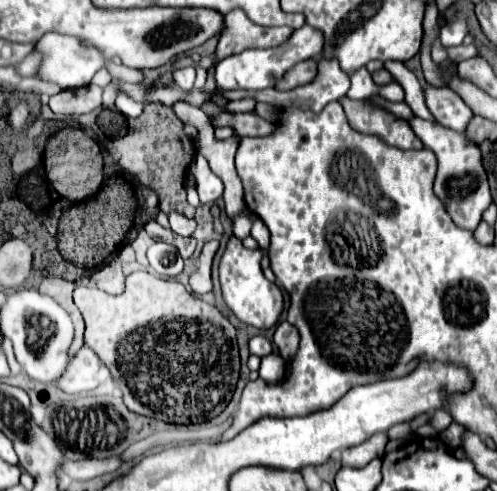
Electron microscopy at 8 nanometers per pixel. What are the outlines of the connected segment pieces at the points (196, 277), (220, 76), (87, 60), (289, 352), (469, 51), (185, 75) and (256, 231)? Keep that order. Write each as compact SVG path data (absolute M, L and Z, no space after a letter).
M218 240L206 242L206 246L202 248L202 254L200 254L200 266L190 276L192 292L198 294L198 296L212 292L212 260L214 260L214 254L216 254L218 246L220 246Z
M302 26L292 32L292 36L276 46L266 50L244 50L240 54L234 54L230 58L224 58L216 64L216 84L224 90L266 90L274 88L276 82L298 62L304 62L308 58L314 58L316 52L322 50L322 36L314 32L310 26Z
M48 32L48 34L44 34L38 40L36 50L40 50L44 54L44 64L42 64L40 72L38 72L38 76L42 80L56 82L62 88L82 88L82 86L88 86L98 70L108 68L106 66L108 58L98 48L86 46L82 40L78 40L74 36L62 36L62 34L56 34L56 32Z
M282 321L276 326L276 332L274 332L274 344L278 346L280 356L282 356L284 360L290 360L290 358L296 354L298 342L300 342L298 330L296 330L296 328L288 321Z
M461 45L457 47L446 48L448 57L455 63L470 59L478 55L478 50L475 45Z
M188 66L188 68L180 68L174 72L174 84L182 90L192 90L194 86L194 80L196 80L196 70L194 66Z
M260 218L252 224L250 234L257 241L260 249L267 250L269 248L270 232Z

